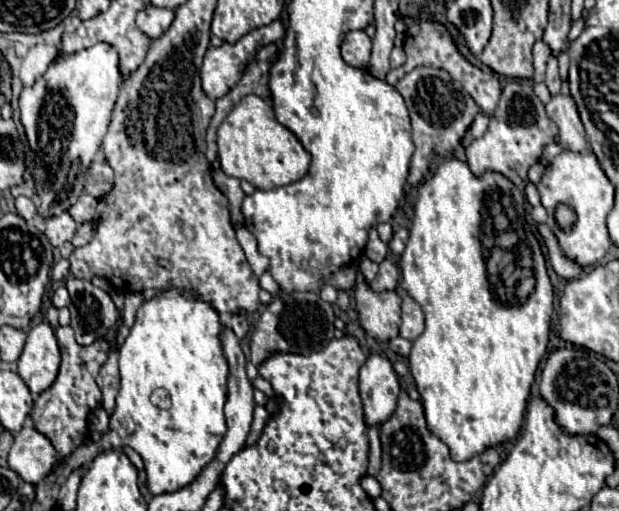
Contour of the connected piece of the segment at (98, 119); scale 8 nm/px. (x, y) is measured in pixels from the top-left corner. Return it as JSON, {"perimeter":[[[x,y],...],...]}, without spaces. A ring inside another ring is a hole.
{"perimeter":[[[98,43],[54,61],[32,87],[22,91],[20,121],[34,153],[34,191],[42,219],[64,213],[82,195],[84,175],[106,135],[120,81],[116,49],[108,43]]]}

